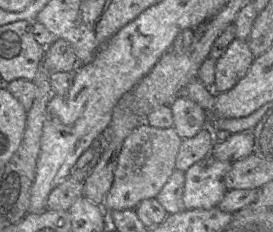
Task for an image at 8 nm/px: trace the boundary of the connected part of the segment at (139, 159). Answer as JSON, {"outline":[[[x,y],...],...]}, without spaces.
{"outline":[[[145,122],[125,139],[114,171],[113,184],[105,197],[104,205],[110,210],[133,209],[149,198],[156,198],[172,173],[182,143],[174,127],[156,128]]]}

